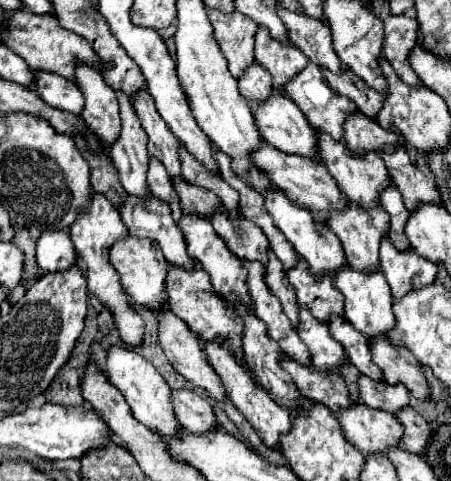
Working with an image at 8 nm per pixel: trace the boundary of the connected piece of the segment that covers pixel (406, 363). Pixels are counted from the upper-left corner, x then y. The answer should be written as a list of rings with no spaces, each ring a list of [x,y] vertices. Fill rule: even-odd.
[[[386,336],[370,338],[372,362],[384,372],[386,382],[404,384],[416,398],[428,398],[430,390],[426,378],[422,374],[420,362],[406,350],[406,346],[398,346],[388,342]]]

